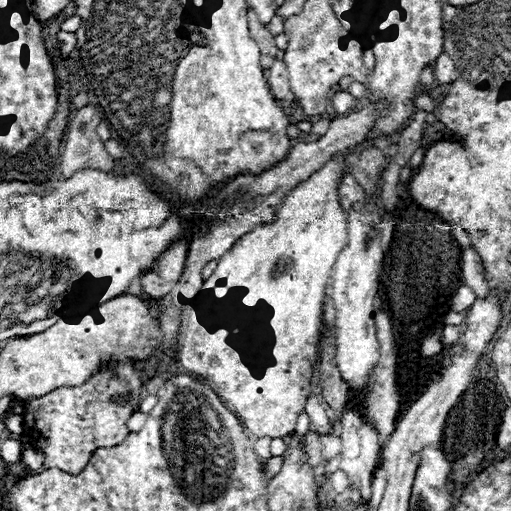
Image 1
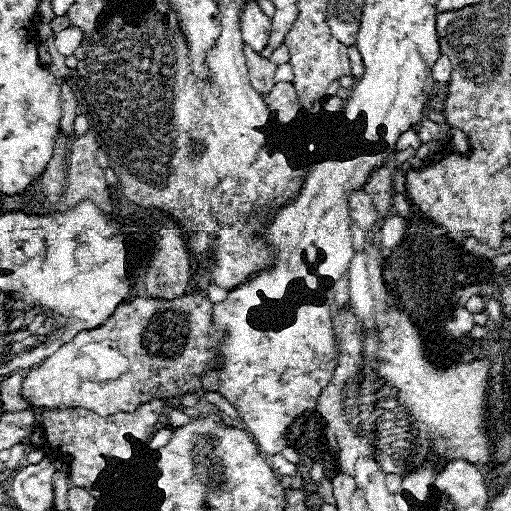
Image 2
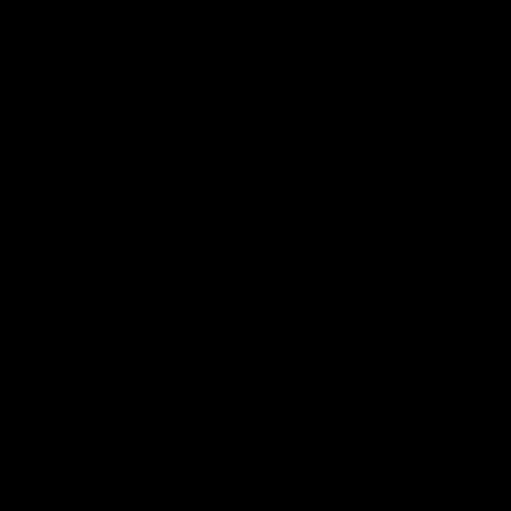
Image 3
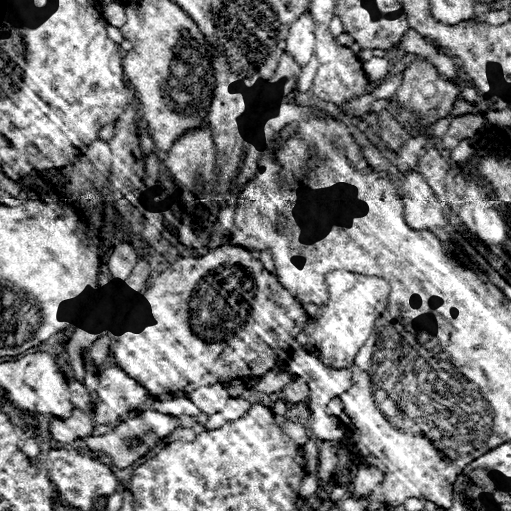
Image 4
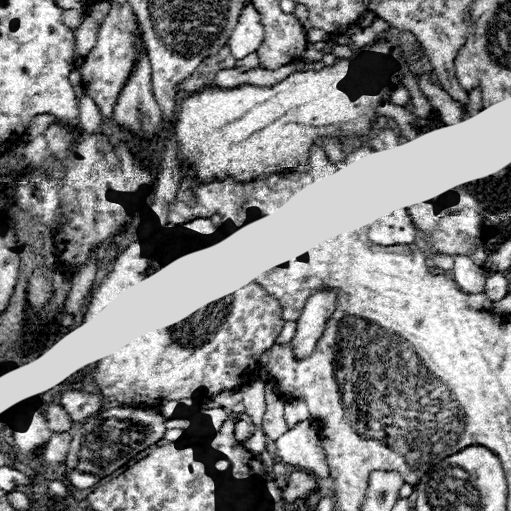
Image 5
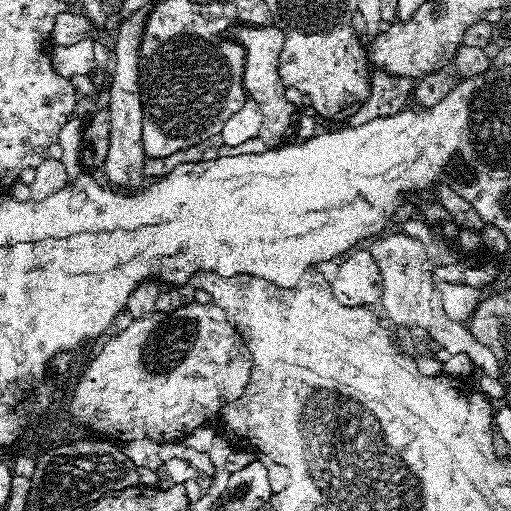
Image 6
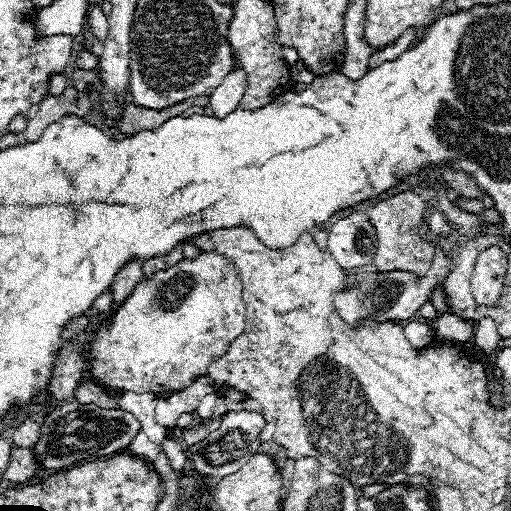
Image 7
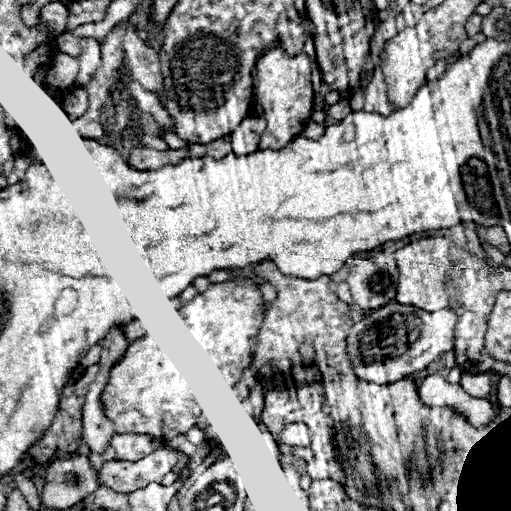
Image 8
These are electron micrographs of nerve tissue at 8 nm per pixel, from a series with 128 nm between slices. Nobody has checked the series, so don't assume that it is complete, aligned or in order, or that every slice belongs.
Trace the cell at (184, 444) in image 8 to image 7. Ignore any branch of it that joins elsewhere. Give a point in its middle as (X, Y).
(205, 409)

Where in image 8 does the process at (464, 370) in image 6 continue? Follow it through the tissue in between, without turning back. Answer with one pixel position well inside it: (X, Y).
(480, 386)

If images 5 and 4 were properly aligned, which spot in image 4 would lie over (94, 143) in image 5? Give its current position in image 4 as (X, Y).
(148, 163)

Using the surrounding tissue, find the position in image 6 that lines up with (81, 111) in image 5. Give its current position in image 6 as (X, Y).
(68, 178)

